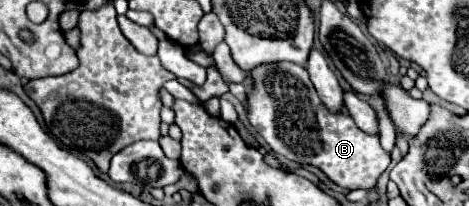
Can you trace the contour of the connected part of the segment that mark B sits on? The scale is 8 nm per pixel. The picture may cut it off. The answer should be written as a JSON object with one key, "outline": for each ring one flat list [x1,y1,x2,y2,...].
{"outline":[[265,63,251,71,255,89,247,95,249,123,269,147,299,165,319,167,331,181,345,189,371,189,387,169,389,155,379,145,379,135,361,131,347,113,333,115,317,97,307,69,295,63]]}

